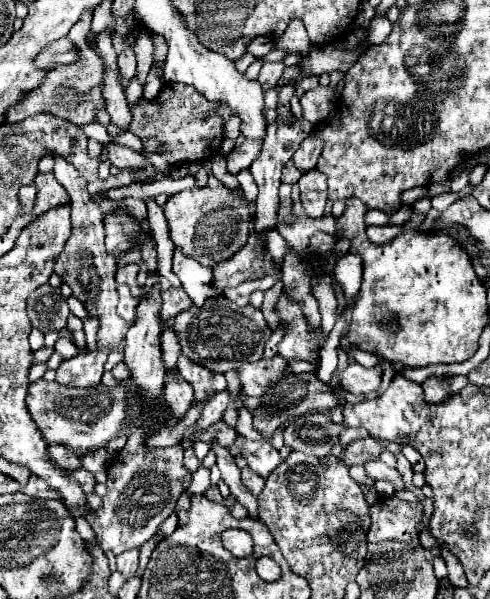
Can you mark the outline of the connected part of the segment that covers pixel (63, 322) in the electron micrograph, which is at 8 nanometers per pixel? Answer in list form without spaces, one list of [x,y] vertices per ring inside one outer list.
[[[43,284],[27,298],[27,314],[31,318],[33,328],[39,328],[41,332],[59,332],[67,326],[69,306],[67,300],[61,296],[59,288]]]

